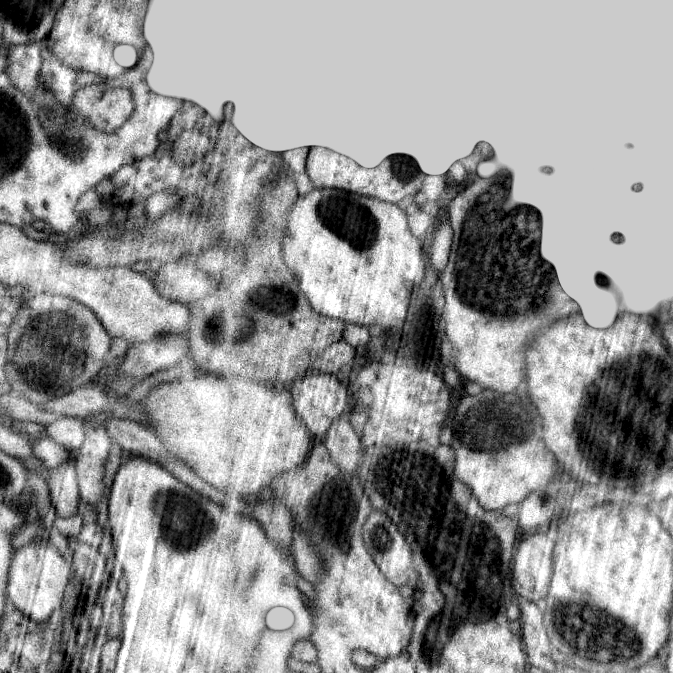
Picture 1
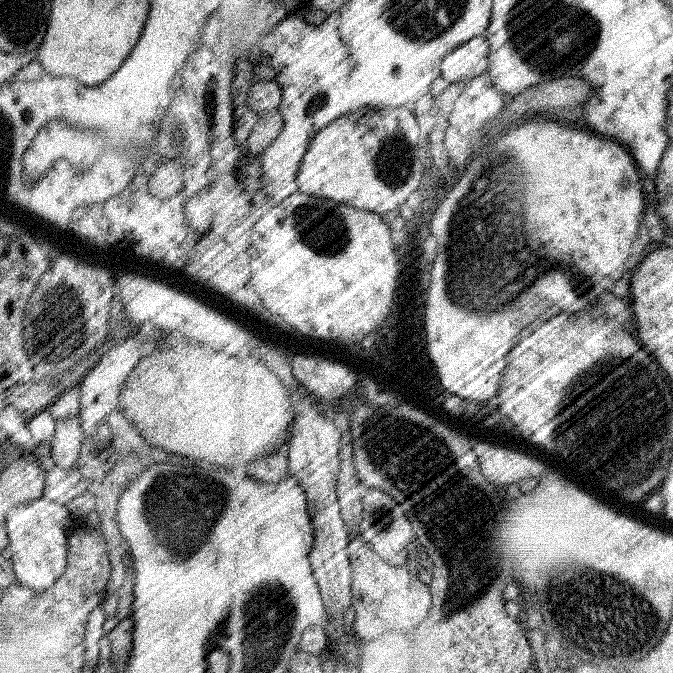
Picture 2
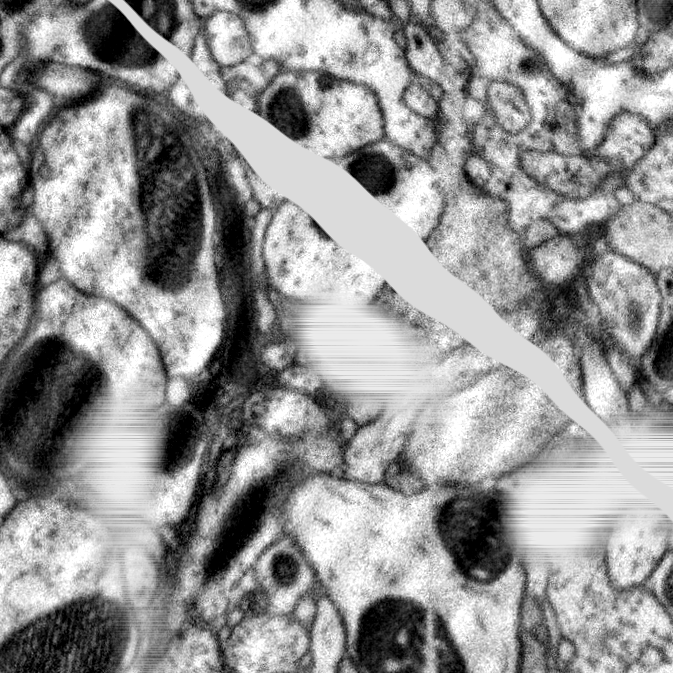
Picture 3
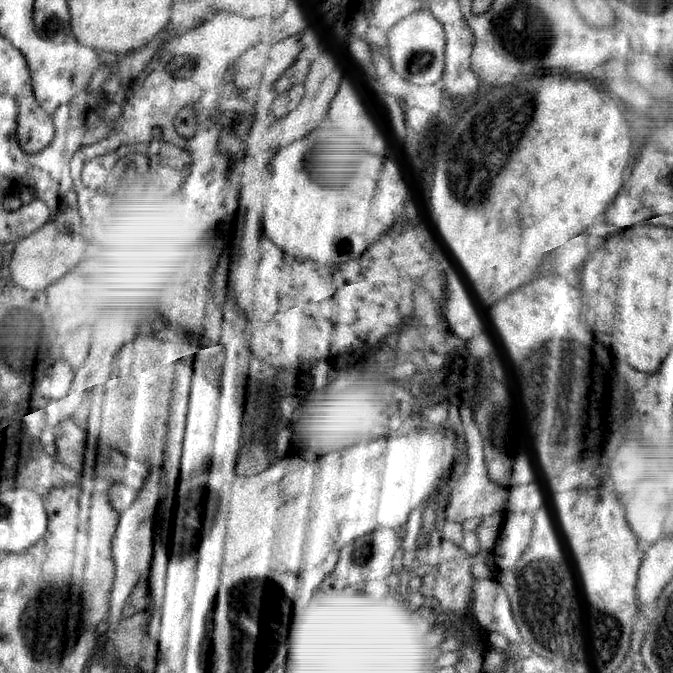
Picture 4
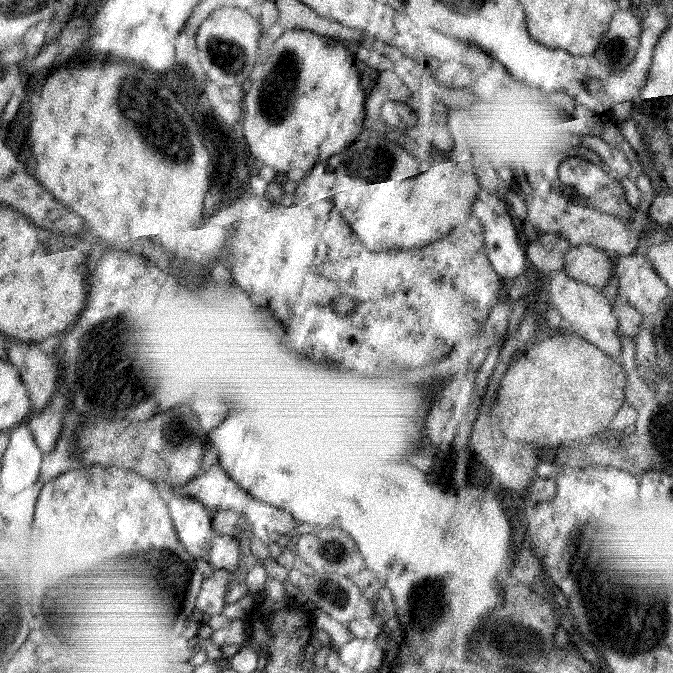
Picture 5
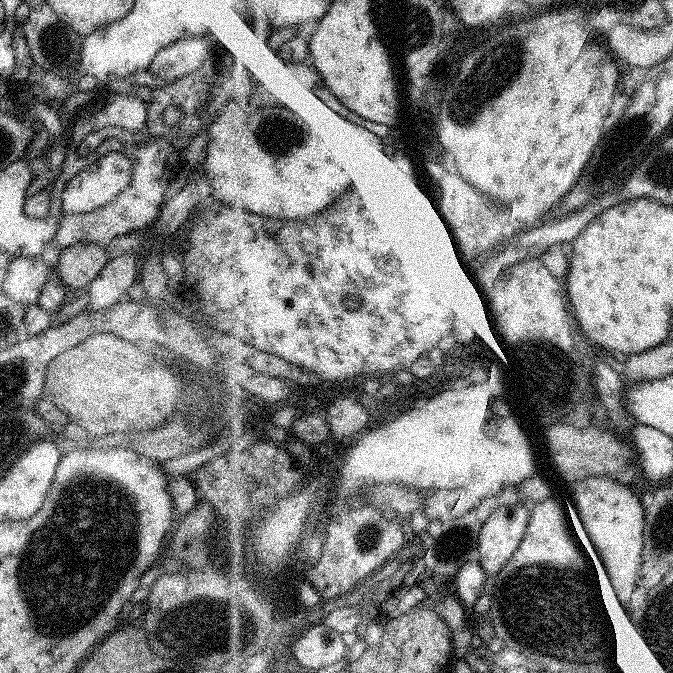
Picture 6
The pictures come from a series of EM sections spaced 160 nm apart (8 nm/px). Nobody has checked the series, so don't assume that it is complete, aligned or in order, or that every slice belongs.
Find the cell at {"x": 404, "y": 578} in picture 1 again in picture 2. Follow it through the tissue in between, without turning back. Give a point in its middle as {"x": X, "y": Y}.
{"x": 385, "y": 526}

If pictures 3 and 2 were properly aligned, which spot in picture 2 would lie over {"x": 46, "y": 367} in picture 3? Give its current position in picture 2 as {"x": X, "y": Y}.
{"x": 609, "y": 375}

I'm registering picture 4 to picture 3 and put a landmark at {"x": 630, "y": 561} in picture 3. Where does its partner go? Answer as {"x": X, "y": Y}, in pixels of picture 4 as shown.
{"x": 23, "y": 551}

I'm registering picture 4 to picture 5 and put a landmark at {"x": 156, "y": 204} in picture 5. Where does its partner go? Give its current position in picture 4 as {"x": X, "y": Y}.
{"x": 490, "y": 203}

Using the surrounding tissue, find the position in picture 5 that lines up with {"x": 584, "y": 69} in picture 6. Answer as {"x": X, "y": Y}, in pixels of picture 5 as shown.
{"x": 59, "y": 63}

